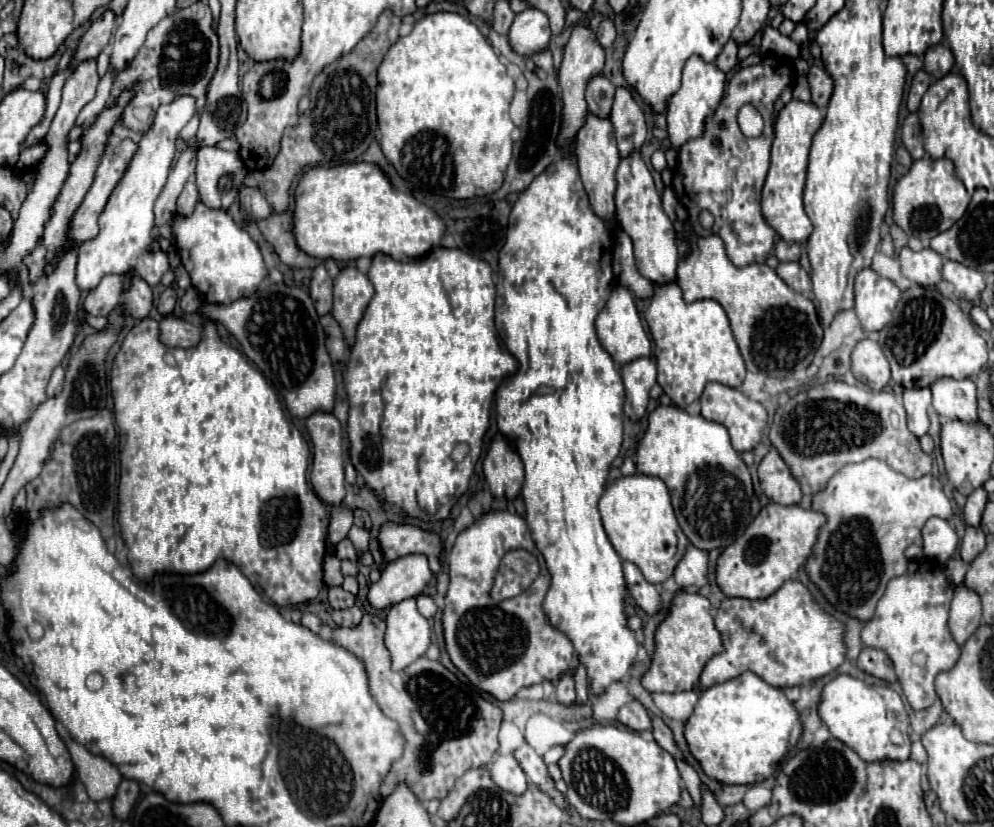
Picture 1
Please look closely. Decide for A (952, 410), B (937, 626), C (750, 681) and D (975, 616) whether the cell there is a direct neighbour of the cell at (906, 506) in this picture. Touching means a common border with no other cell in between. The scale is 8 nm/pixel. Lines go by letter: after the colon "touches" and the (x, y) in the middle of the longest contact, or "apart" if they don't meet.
A: apart
B: touches (884, 591)
C: apart
D: apart

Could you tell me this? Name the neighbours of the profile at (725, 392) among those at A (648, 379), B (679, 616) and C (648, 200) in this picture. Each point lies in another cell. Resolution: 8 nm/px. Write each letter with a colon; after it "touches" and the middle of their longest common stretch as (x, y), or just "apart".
A: apart
B: apart
C: apart

